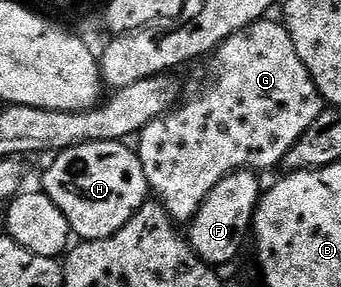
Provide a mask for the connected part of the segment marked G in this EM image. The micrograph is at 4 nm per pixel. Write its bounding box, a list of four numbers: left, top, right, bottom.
[135,20,323,224]

